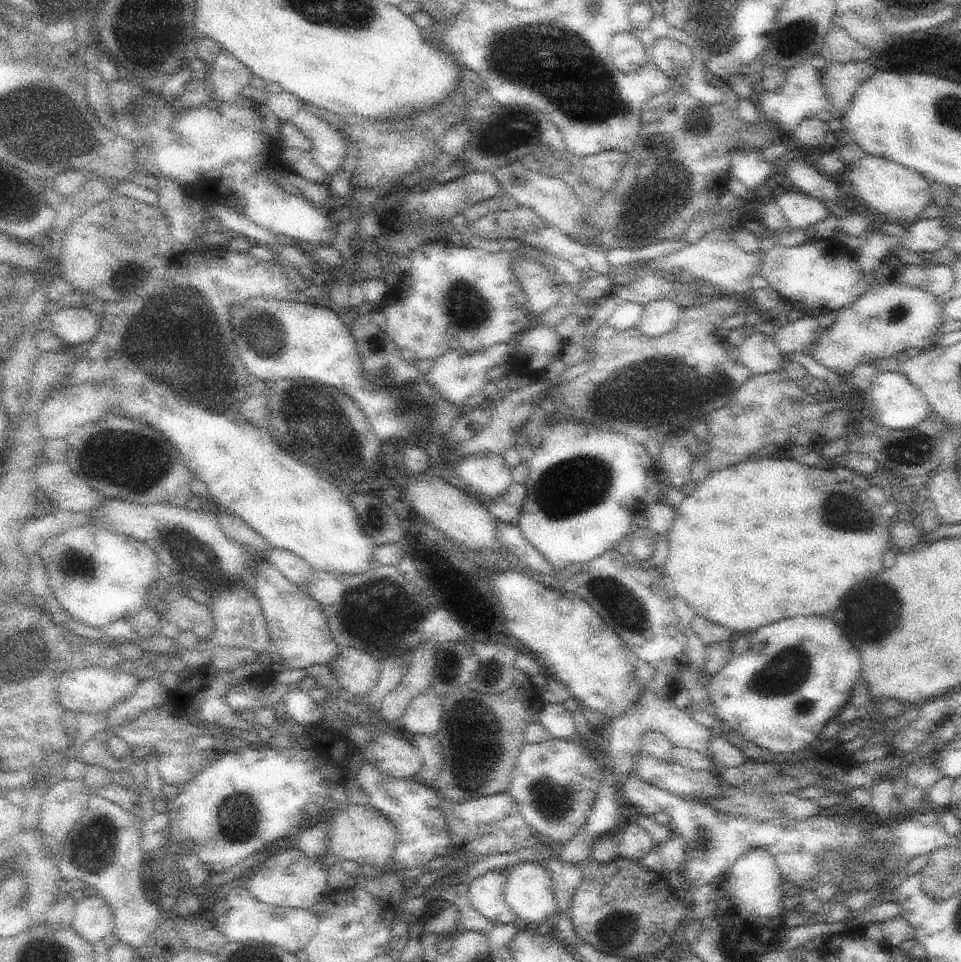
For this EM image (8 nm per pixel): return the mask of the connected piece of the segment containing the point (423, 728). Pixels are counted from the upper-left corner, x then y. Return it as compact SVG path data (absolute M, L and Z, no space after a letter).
M436 693L416 695L409 702L406 714L400 724L415 735L432 735L442 726L442 697Z

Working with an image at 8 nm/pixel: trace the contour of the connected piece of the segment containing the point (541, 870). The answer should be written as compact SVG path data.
M537 857L521 862L514 866L511 873L507 873L504 896L506 904L514 911L517 918L522 918L526 922L526 926L534 922L536 927L557 911L553 880L544 862Z

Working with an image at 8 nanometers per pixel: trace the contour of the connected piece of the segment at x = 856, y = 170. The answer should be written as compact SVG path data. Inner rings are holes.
M874 155L864 156L855 164L849 164L843 175L845 185L855 195L864 199L864 202L877 211L881 218L892 219L911 218L912 223L920 220L925 209L934 202L931 184L917 170Z

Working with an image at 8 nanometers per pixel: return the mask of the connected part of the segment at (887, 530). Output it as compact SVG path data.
M754 457L725 469L713 472L707 479L700 481L692 495L678 504L677 517L673 527L669 530L669 557L664 566L668 574L674 578L674 590L682 596L696 614L712 622L728 627L733 632L754 632L763 626L778 622L782 619L798 617L800 615L830 616L840 608L844 597L854 590L858 584L871 576L878 576L885 571L883 556L891 544L891 528L893 520L883 516L880 506L865 491L858 490L849 481L841 481L835 471L835 465L830 467L811 467L794 459L774 459Z

